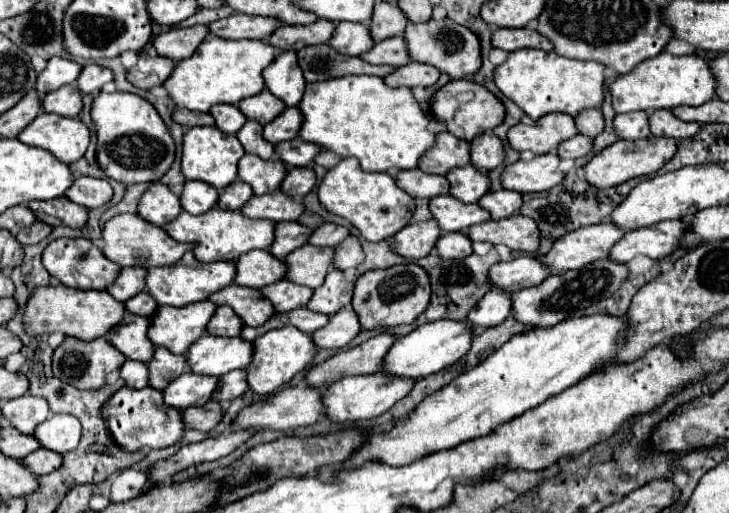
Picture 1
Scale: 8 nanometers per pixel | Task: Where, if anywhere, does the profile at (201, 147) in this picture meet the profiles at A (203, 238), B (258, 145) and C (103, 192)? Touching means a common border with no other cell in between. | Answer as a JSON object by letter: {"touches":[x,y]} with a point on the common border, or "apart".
{"A":"apart","B":{"touches":[240,143]},"C":"apart"}

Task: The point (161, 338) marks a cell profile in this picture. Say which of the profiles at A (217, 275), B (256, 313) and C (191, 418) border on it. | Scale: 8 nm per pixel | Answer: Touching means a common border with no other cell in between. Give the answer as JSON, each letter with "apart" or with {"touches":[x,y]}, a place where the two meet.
{"A":{"touches":[182,305]},"B":{"touches":[212,302]},"C":"apart"}

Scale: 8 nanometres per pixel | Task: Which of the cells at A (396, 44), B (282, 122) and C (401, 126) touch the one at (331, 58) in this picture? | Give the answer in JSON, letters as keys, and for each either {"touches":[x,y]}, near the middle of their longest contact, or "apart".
{"A":{"touches":[375,64]},"B":"apart","C":{"touches":[345,75]}}

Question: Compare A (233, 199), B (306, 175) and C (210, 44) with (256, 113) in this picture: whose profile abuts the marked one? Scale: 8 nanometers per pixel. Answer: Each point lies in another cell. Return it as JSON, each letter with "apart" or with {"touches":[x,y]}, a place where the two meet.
{"A":"apart","B":"apart","C":{"touches":[250,96]}}

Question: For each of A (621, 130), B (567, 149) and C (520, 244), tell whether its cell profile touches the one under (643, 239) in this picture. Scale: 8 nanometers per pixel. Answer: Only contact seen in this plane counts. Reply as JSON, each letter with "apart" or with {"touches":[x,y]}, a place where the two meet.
{"A":"apart","B":"apart","C":"apart"}

